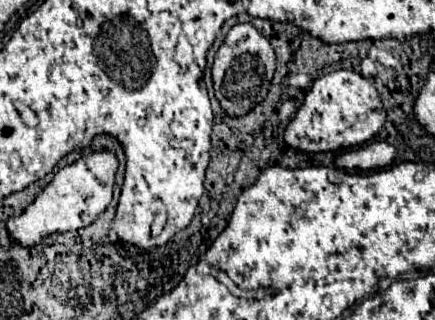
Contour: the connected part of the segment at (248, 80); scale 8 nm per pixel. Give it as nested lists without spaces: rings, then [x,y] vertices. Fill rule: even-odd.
[[[245,22],[245,24],[235,24],[229,30],[221,48],[215,54],[215,64],[213,64],[215,96],[229,116],[243,116],[253,106],[263,102],[263,98],[269,92],[269,84],[275,72],[275,62],[277,56],[273,46],[255,26]]]

